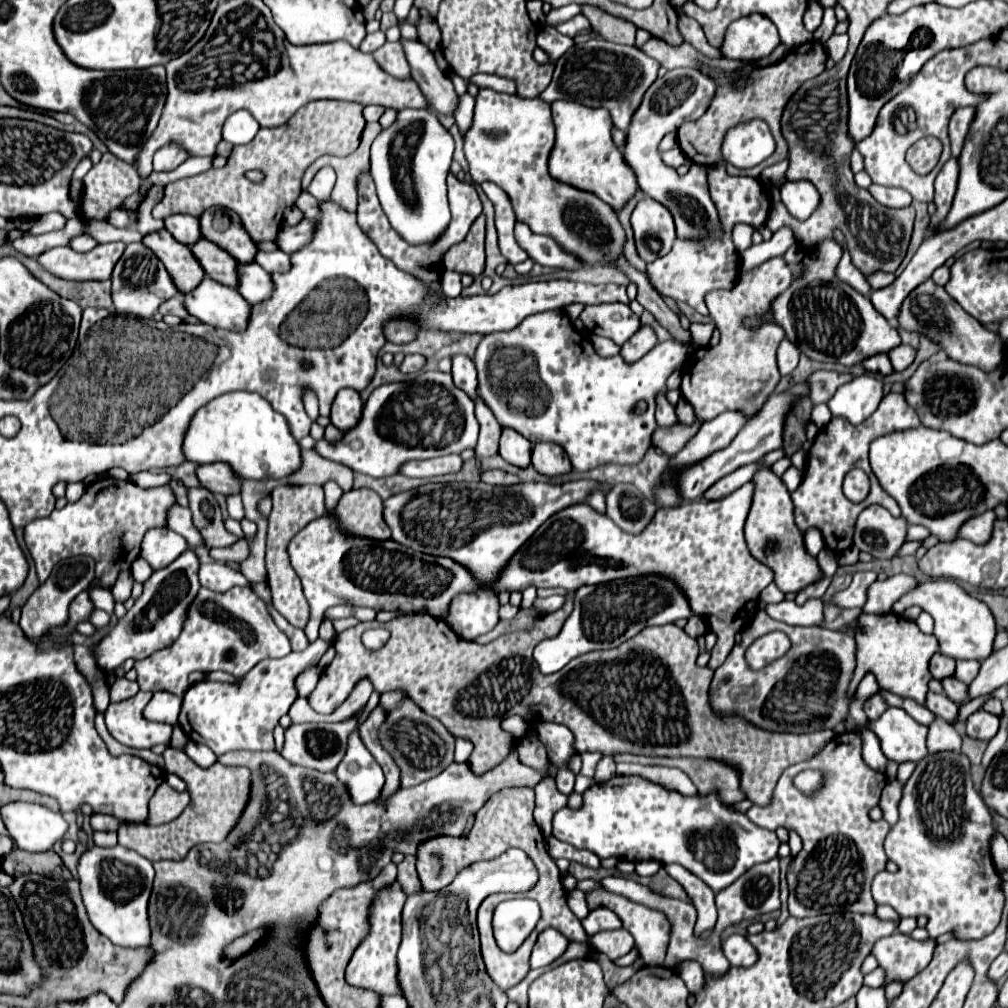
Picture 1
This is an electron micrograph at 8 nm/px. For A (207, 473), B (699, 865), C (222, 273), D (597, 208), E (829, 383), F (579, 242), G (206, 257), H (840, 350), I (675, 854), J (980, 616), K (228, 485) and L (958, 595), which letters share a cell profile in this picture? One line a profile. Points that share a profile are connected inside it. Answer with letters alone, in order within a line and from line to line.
A K
B I
C G
D F
E
H
J L

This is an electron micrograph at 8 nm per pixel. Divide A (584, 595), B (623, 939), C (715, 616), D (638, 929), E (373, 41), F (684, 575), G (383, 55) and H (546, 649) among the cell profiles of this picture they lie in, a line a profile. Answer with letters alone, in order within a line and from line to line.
A H
B
C F
D
E
G

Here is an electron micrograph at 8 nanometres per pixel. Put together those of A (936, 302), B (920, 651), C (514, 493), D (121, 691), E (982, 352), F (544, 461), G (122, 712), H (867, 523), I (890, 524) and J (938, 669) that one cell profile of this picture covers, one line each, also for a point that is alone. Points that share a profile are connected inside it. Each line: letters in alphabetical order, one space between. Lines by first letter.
A E
B
C
D
F
G
H I
J

